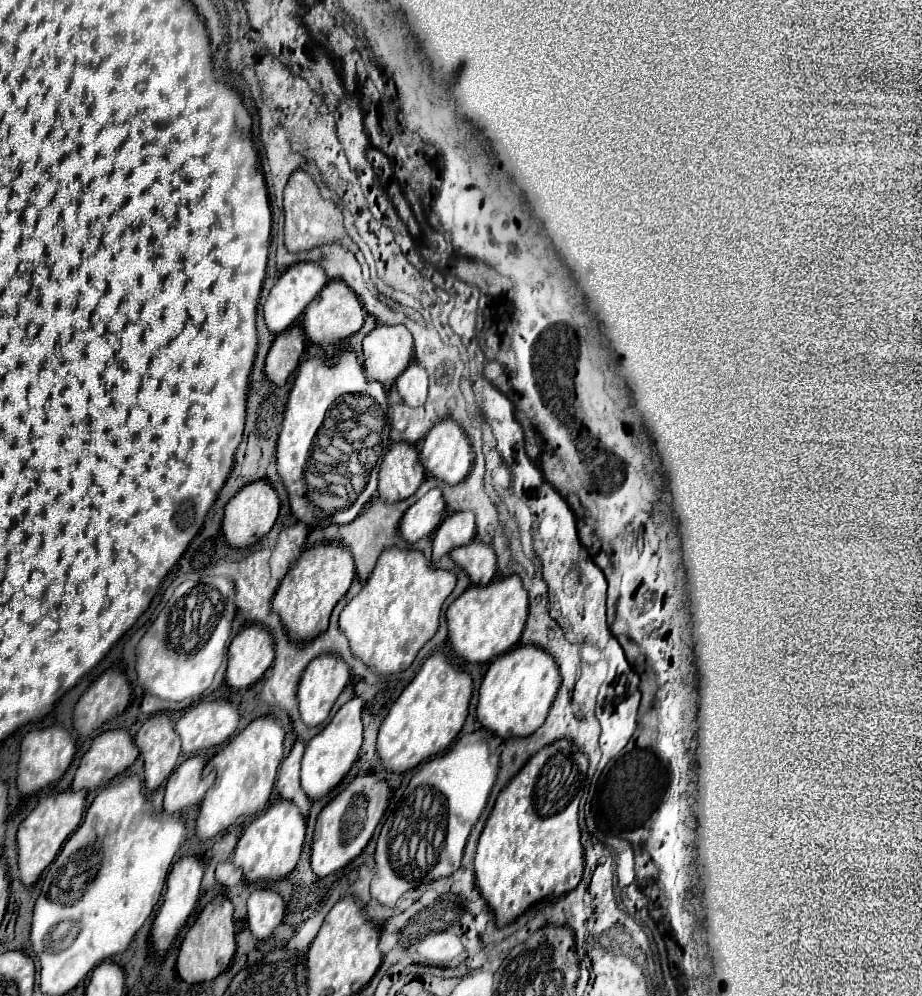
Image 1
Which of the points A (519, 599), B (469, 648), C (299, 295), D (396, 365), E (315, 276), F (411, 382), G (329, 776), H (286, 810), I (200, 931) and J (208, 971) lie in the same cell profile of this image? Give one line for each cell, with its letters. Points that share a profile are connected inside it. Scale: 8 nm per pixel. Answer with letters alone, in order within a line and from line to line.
A B
C E
D
F
G
H
I J

